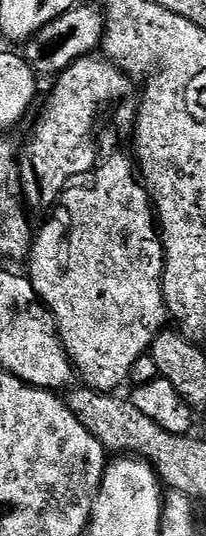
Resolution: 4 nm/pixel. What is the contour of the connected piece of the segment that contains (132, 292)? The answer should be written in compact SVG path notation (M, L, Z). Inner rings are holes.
M114 154L111 158L103 157L85 180L67 186L62 191L61 199L53 214L55 220L58 221L59 242L54 242L54 234L50 230L44 231L39 238L37 235L33 239L29 253L29 262L31 261L30 271L28 271L29 280L34 285L34 291L50 312L53 325L56 327L58 341L65 348L70 361L74 363L77 377L82 378L81 381L91 390L117 391L119 389L117 386L129 379L132 364L136 364L136 360L140 360L140 356L149 351L151 340L168 322L168 303L162 291L162 273L166 267L166 253L162 251L162 240L159 227L156 225L156 211L150 200L150 191L146 189L136 169L135 159L130 156L125 158L122 154Z

